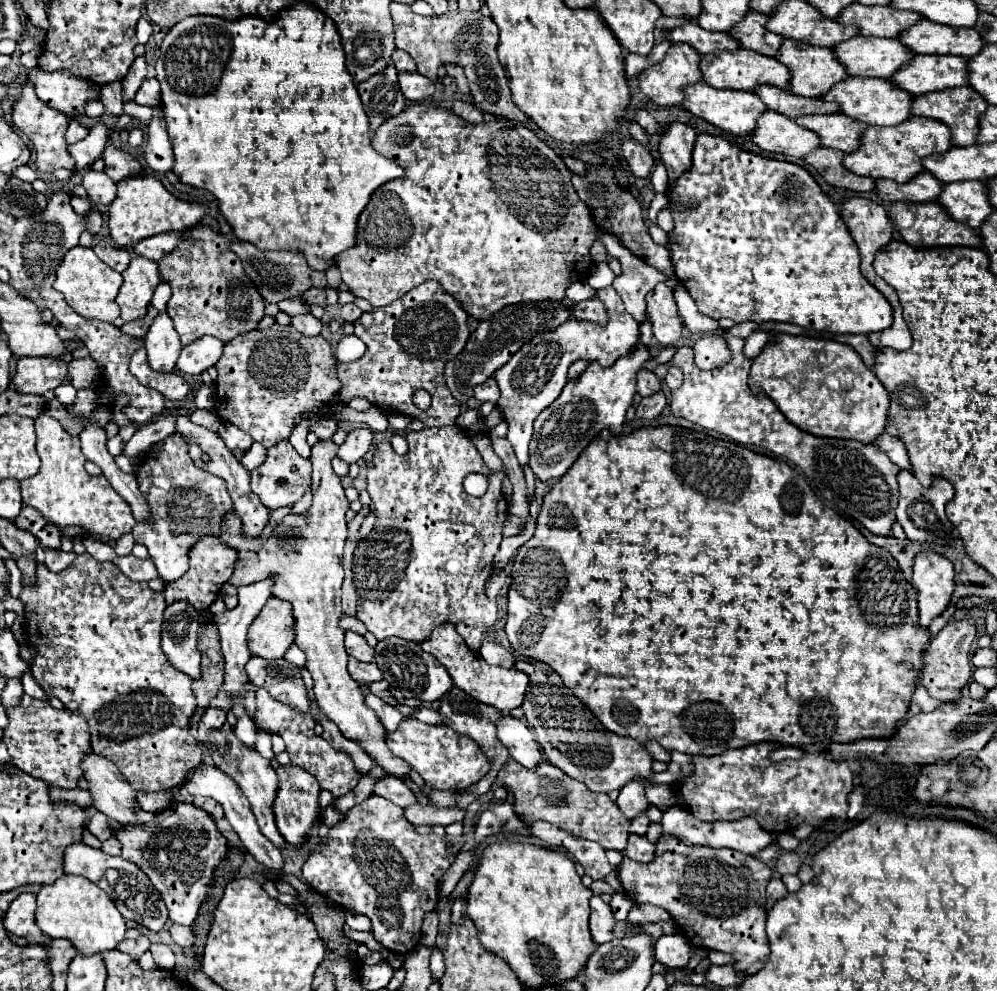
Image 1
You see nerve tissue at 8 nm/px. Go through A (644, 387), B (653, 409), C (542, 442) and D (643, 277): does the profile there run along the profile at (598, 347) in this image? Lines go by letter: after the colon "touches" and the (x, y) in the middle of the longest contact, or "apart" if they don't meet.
A: apart
B: apart
C: touches (537, 418)
D: touches (624, 304)

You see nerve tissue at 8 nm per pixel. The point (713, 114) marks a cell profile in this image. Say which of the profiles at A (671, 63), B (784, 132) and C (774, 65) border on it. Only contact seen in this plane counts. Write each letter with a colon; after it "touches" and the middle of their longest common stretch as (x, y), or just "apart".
A: touches (686, 86)
B: touches (757, 121)
C: touches (726, 88)

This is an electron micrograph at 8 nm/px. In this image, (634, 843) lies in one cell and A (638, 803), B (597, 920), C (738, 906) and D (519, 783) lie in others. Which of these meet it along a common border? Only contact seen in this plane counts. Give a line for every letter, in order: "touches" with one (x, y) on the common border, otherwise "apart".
A: apart
B: apart
C: touches (642, 861)
D: touches (626, 842)

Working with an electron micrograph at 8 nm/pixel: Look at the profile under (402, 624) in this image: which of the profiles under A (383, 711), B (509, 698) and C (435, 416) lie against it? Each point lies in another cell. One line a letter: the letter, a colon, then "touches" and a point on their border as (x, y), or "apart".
A: apart
B: touches (456, 631)
C: touches (439, 426)

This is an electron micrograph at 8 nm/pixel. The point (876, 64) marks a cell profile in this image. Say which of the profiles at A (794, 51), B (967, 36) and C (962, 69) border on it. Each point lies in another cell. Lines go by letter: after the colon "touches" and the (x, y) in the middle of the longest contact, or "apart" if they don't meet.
A: touches (840, 61)
B: touches (907, 46)
C: touches (903, 65)

